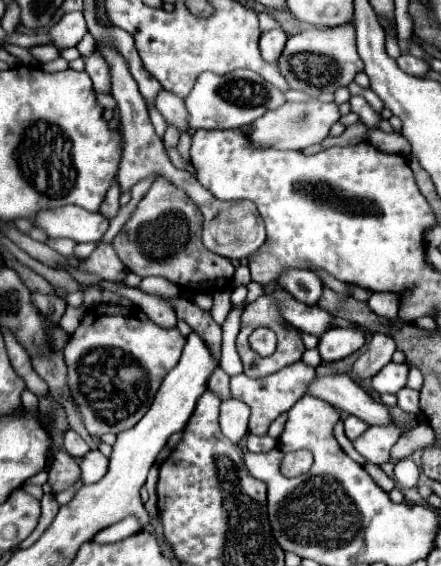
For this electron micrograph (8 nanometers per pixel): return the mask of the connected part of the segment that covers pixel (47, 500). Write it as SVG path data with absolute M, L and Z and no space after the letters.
M44 494L42 496L42 514L40 514L40 520L38 520L38 526L34 528L34 532L18 546L18 548L28 548L28 546L32 546L40 536L42 536L42 532L52 524L52 520L56 518L56 514L58 514L58 508L60 508L60 504L54 500L54 496L52 494Z

